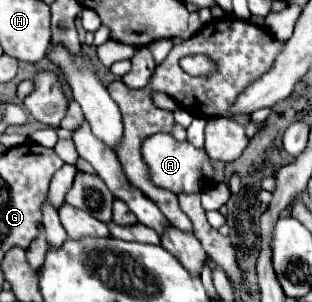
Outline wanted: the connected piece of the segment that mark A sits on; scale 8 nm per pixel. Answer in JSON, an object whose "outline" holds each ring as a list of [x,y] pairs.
{"outline":[[[152,135],[142,143],[142,157],[150,167],[150,177],[154,185],[164,187],[172,193],[200,193],[214,175],[214,167],[204,149],[194,147],[188,141],[176,141],[172,135]]]}

